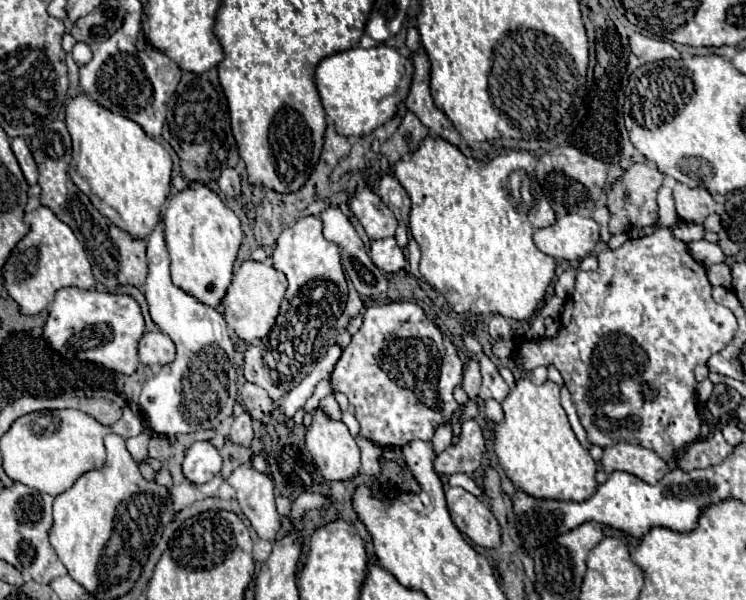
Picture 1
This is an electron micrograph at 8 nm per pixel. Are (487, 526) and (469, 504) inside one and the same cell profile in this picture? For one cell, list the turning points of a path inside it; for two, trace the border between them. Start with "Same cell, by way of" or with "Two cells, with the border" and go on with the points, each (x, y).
Same cell, by way of (479, 521)

